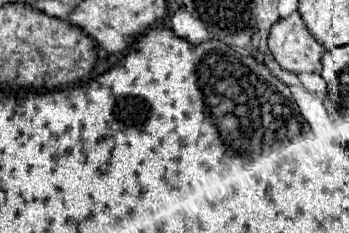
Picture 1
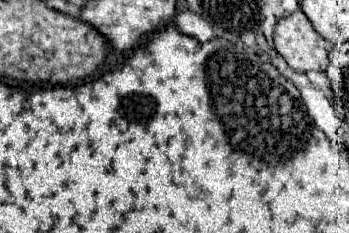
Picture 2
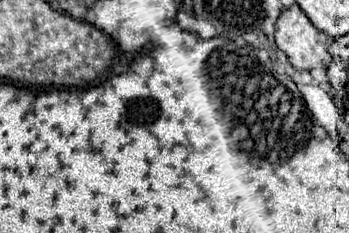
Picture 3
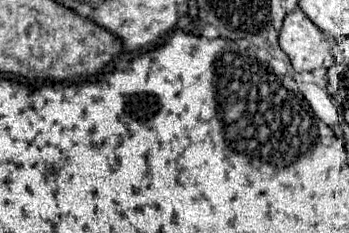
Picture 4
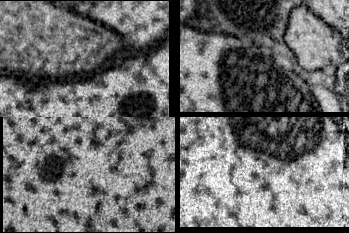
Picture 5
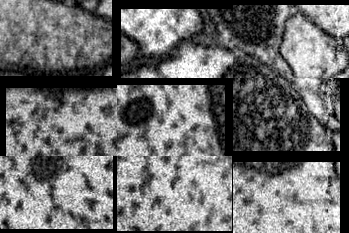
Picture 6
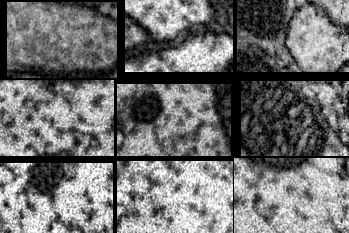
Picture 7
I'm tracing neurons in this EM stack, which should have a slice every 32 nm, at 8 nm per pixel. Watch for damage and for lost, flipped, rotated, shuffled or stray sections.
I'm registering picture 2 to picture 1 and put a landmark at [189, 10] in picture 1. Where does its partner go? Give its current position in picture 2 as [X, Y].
[194, 8]

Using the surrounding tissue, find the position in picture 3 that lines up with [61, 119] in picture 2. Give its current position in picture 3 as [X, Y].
[63, 123]

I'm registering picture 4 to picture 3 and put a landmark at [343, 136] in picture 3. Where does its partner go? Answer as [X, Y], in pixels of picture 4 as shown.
[347, 138]

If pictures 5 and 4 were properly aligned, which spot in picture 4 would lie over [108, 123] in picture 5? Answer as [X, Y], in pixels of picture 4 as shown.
[107, 124]

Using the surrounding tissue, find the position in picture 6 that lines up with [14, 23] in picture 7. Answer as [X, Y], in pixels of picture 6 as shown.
[0, 19]

